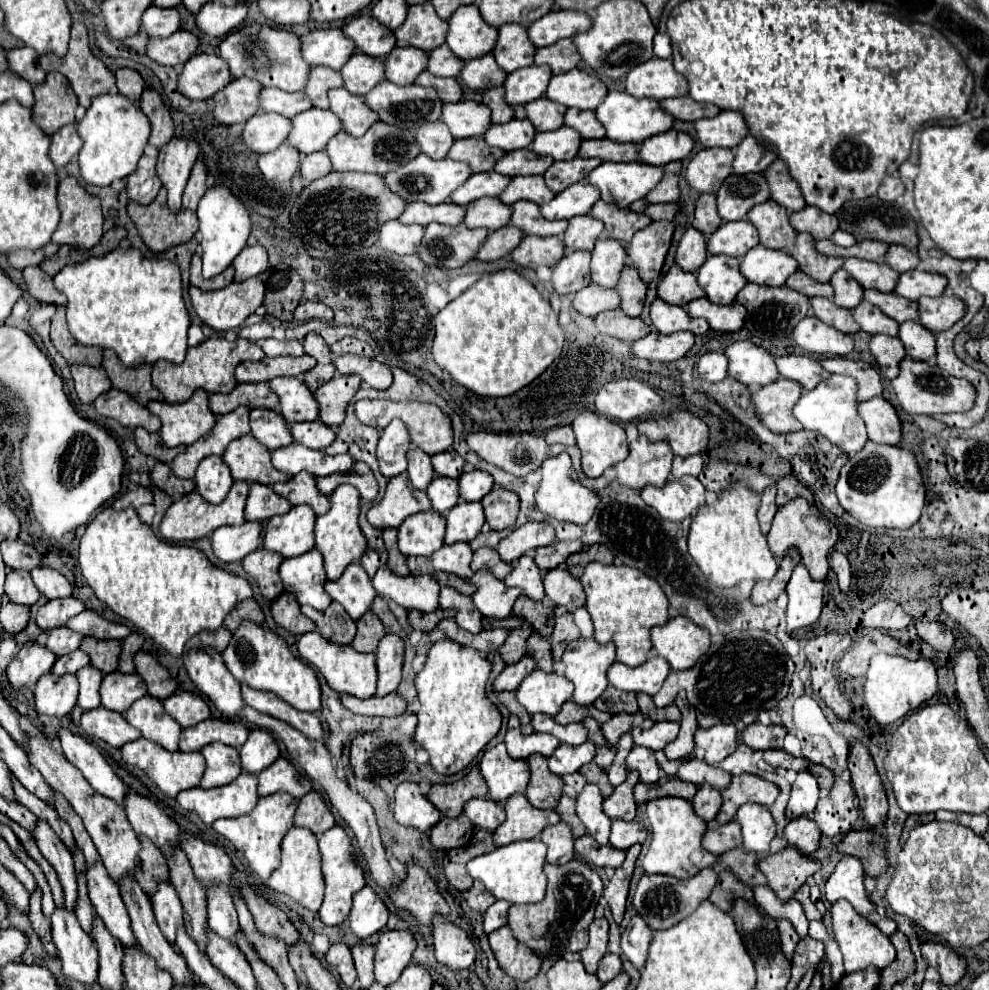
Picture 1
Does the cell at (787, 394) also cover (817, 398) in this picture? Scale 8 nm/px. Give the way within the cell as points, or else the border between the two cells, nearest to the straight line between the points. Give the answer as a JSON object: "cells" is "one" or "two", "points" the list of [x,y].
{"cells":"two","points":[[802,431],[801,424],[792,415],[792,407],[801,397],[803,390]]}

